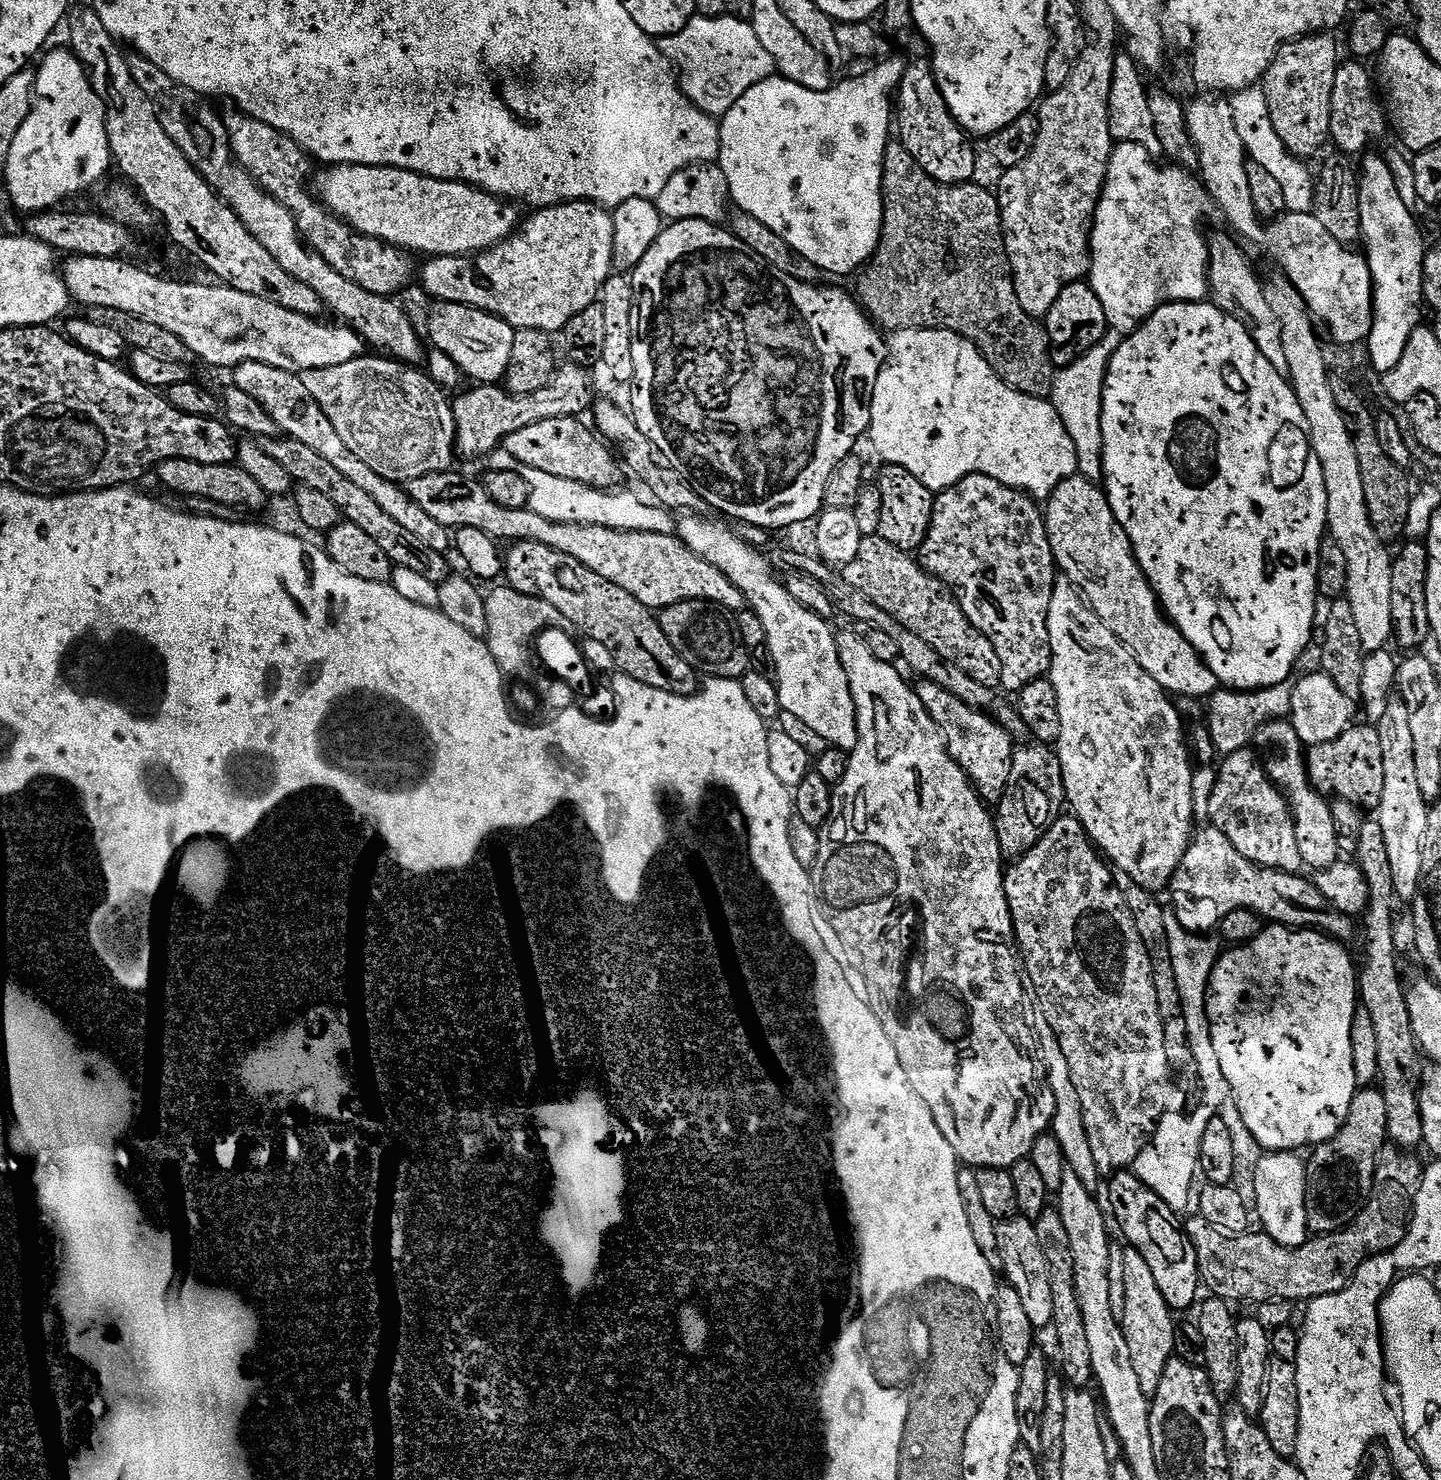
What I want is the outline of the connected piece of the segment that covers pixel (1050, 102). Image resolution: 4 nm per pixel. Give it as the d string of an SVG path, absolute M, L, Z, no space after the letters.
M1100 42L1093 45L1093 48L1081 48L1080 57L1068 81L1043 97L1038 108L1038 142L1034 142L1030 158L1007 169L1000 180L1000 217L1014 290L1022 310L1037 318L1047 317L1058 294L1062 294L1068 284L1083 281L1090 267L1090 222L1096 217L1096 207L1114 147L1110 134L1110 86L1116 61L1114 52L1108 49L1111 47Z

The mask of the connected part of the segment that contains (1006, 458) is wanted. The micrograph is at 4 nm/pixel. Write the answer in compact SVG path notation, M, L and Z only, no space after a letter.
M897 328L887 337L884 369L878 374L878 382L872 394L872 426L870 437L876 452L884 464L902 466L922 482L933 494L939 494L953 486L962 478L981 472L1011 488L1019 488L1033 498L1047 498L1062 481L1077 475L1076 451L1074 442L1070 442L1070 434L1066 434L1066 426L1062 426L1062 418L1058 418L1058 410L1047 399L1022 394L1016 388L1011 388L990 366L990 362L965 336L959 336L945 328Z

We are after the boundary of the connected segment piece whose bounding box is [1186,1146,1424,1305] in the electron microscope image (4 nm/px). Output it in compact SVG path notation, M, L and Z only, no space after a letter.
M1385 1146L1380 1150L1380 1158L1376 1162L1376 1178L1372 1185L1372 1196L1366 1207L1361 1210L1354 1222L1349 1223L1335 1237L1336 1244L1332 1244L1333 1237L1328 1234L1319 1238L1309 1239L1300 1248L1283 1248L1271 1237L1252 1230L1247 1234L1225 1234L1219 1232L1204 1217L1196 1214L1189 1224L1186 1224L1186 1235L1192 1241L1196 1251L1196 1266L1200 1273L1203 1287L1208 1288L1213 1297L1229 1302L1235 1300L1256 1300L1257 1305L1268 1303L1269 1300L1291 1300L1293 1302L1307 1302L1317 1300L1320 1296L1329 1296L1340 1292L1348 1285L1361 1264L1374 1256L1381 1256L1383 1252L1390 1252L1404 1241L1408 1226L1412 1222L1412 1209L1416 1207L1416 1195L1420 1189L1420 1182L1424 1179L1424 1168L1416 1160L1404 1160L1405 1153L1392 1146Z

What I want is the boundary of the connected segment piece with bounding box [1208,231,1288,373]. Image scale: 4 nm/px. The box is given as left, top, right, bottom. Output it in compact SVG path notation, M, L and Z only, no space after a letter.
M1227 231L1220 232L1208 240L1208 283L1215 303L1230 316L1235 316L1248 327L1248 332L1254 338L1258 350L1266 354L1266 358L1279 372L1287 373L1288 362L1286 350L1282 348L1282 326L1278 322L1278 314L1270 310L1270 302L1266 302L1266 294L1261 277L1256 277L1250 261L1244 257L1244 252L1231 240L1233 237Z

